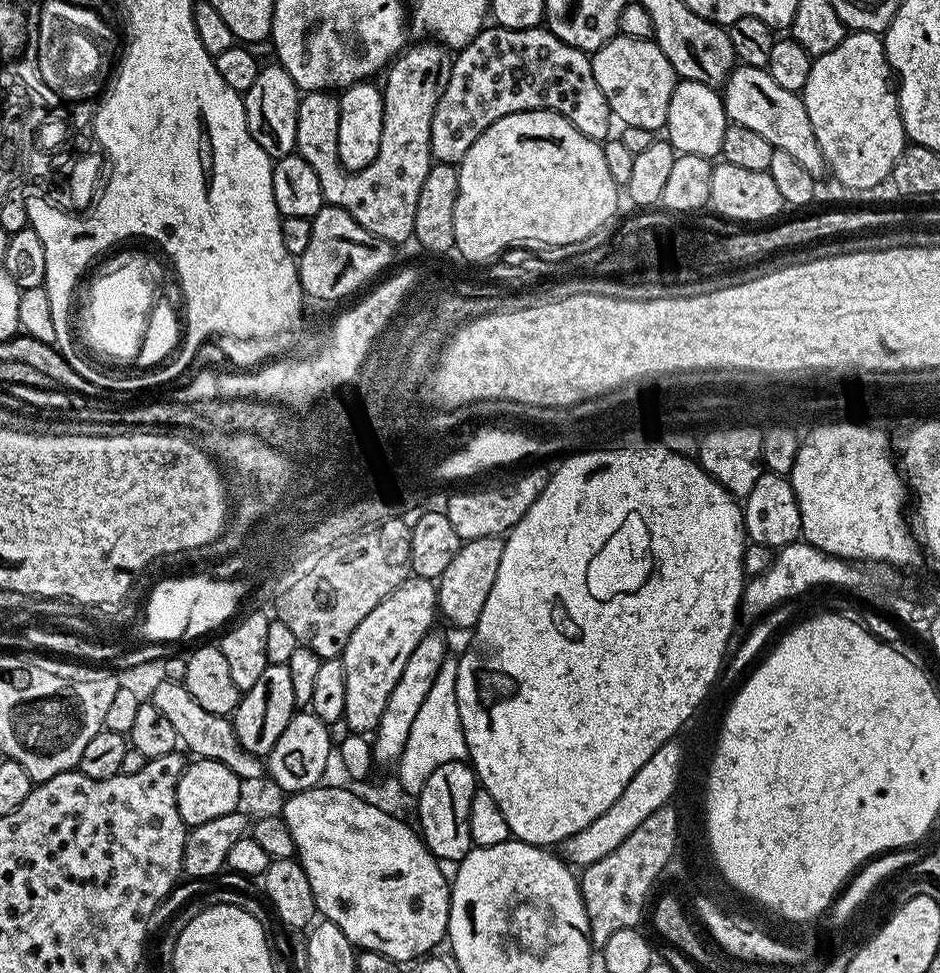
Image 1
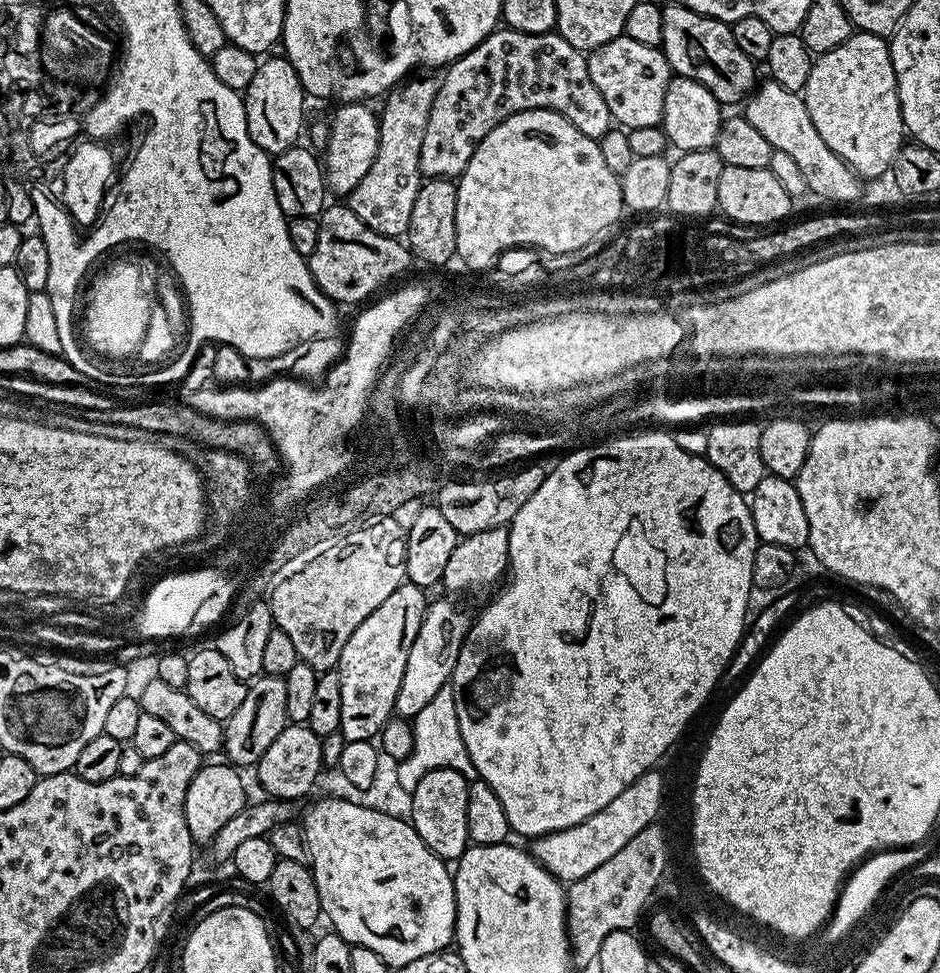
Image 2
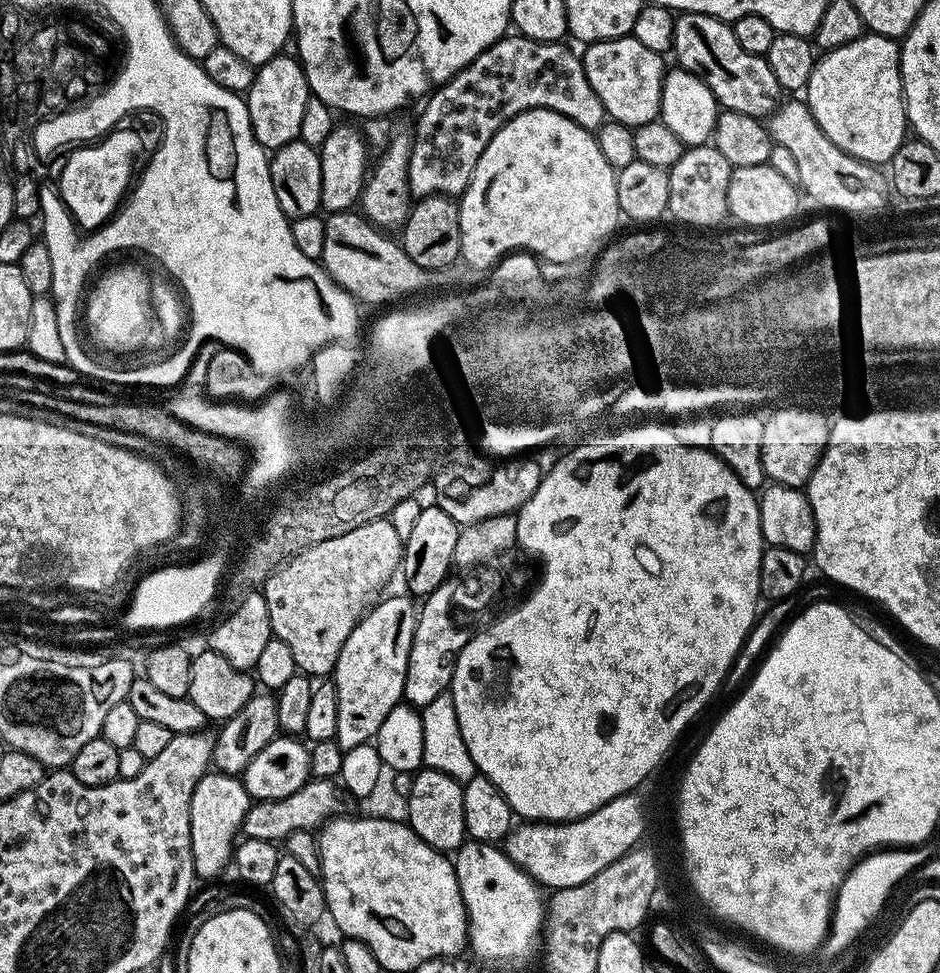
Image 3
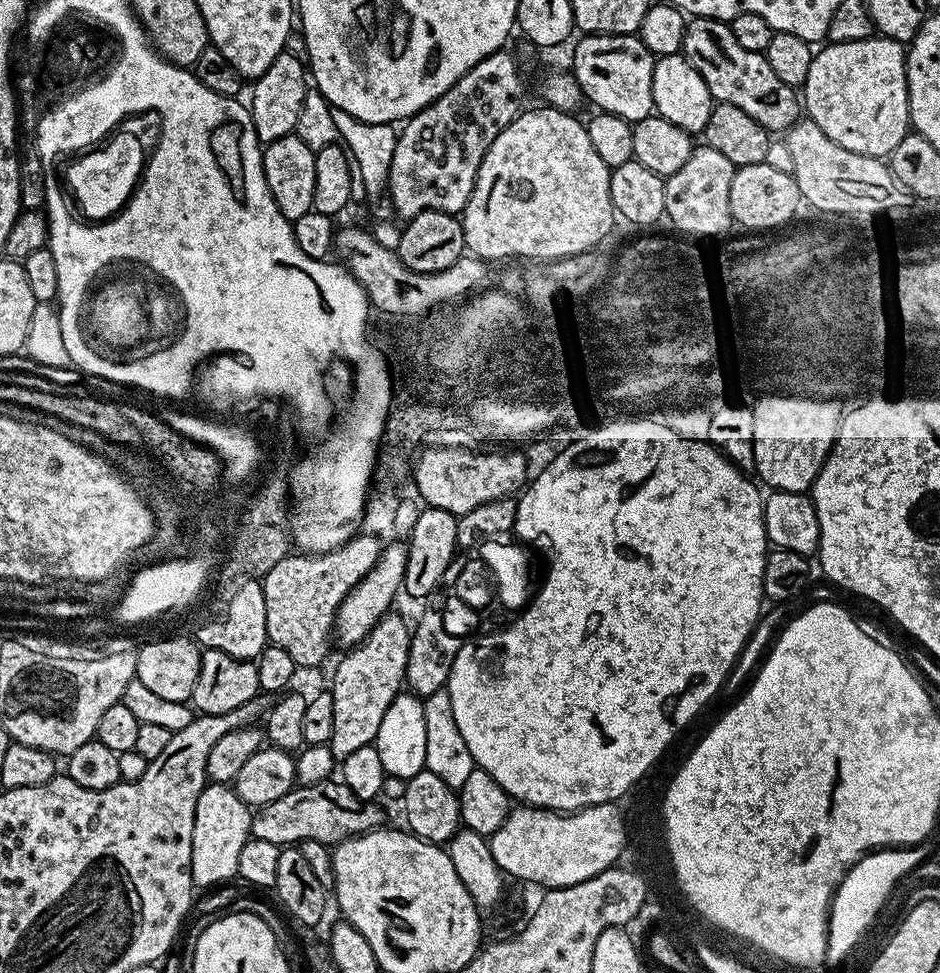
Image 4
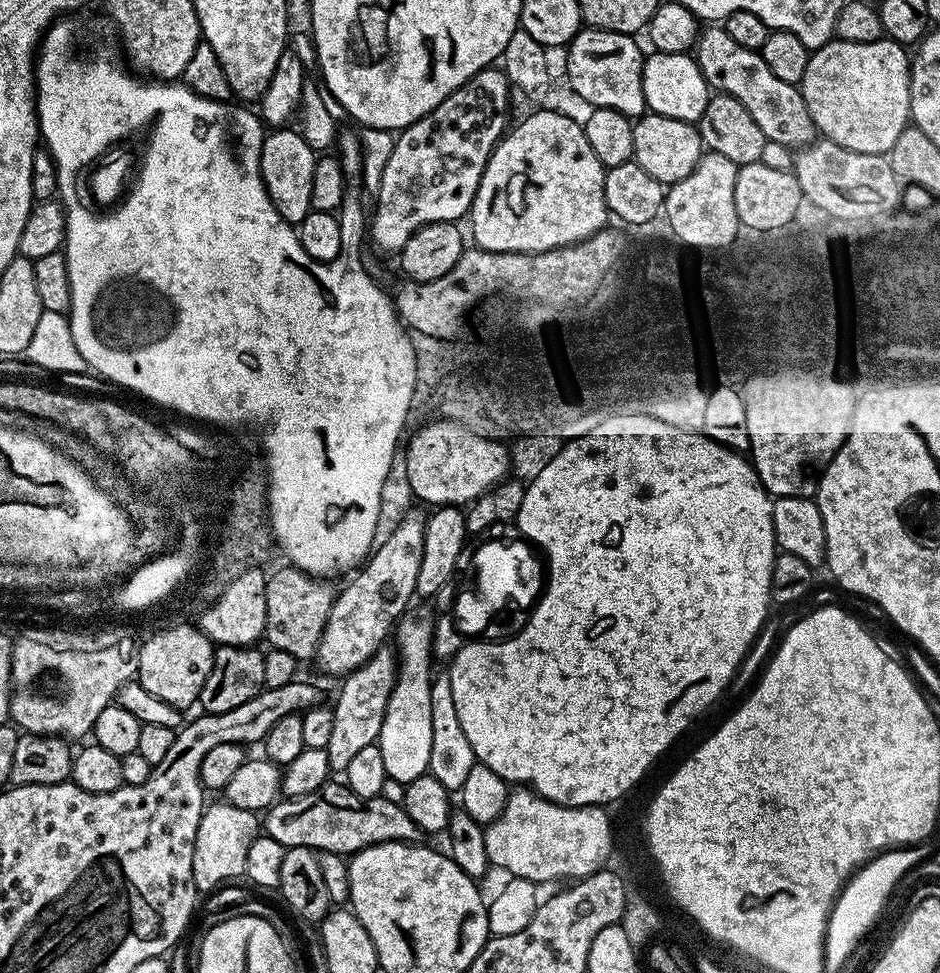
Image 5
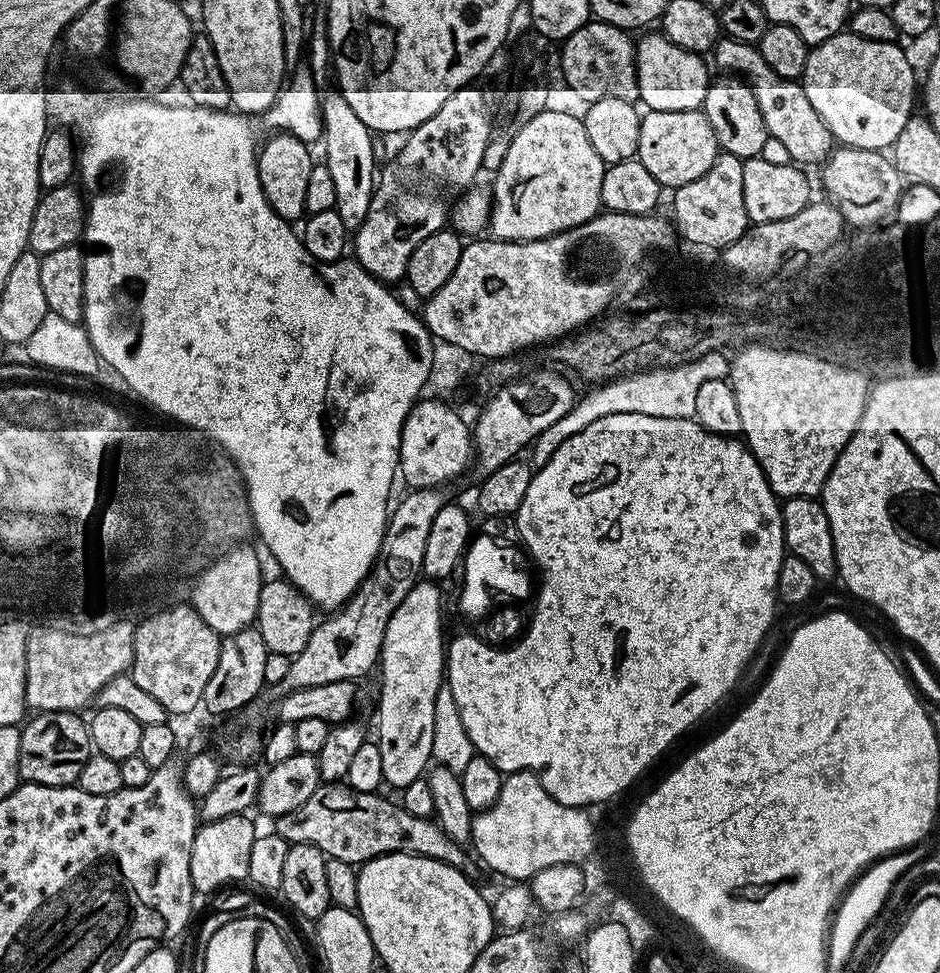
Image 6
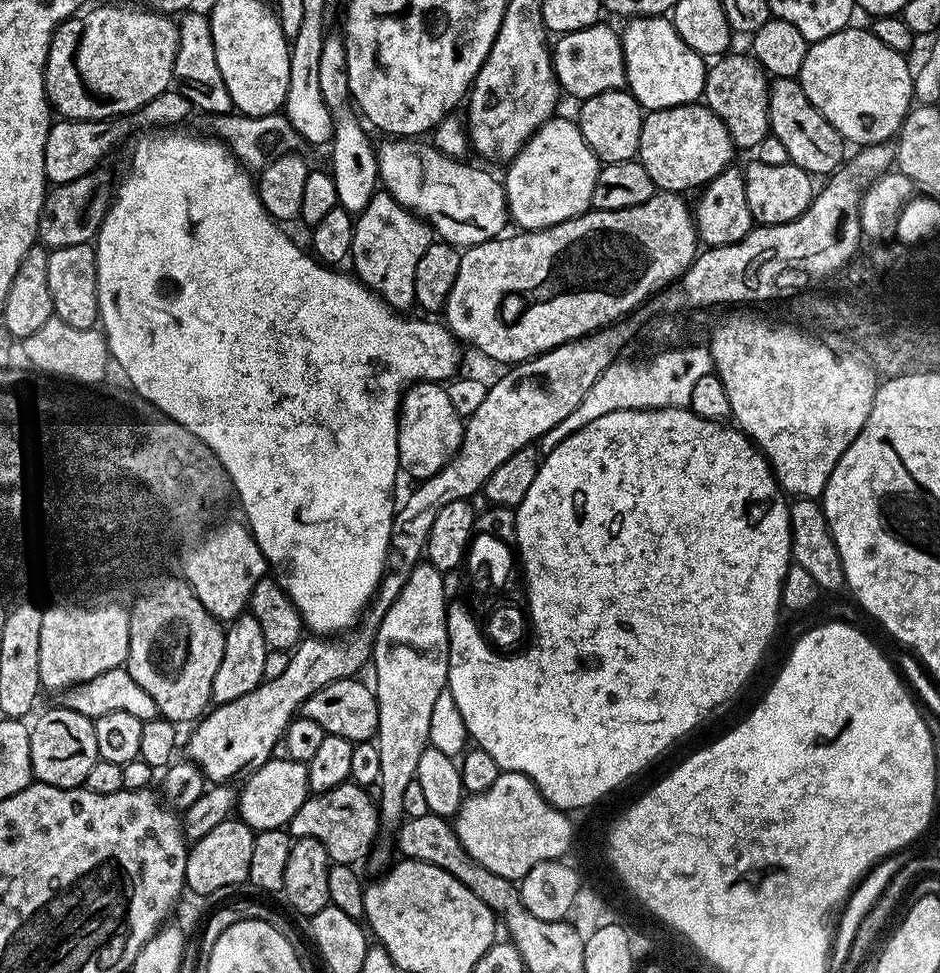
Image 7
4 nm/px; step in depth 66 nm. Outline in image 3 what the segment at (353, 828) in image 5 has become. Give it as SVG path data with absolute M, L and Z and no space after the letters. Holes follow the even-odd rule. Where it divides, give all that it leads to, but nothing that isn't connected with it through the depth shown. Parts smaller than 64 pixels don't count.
M312 778L300 790L281 800L253 803L244 819L243 835L259 840L283 841L296 832L316 830L345 811L346 793L335 779Z

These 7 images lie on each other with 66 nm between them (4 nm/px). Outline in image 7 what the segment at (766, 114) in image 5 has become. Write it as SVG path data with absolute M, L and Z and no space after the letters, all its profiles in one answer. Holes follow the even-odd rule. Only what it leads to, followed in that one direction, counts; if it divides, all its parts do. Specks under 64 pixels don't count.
M773 79L768 90L768 127L786 146L789 161L813 177L827 177L845 163L846 141L840 131L806 98L799 79Z

